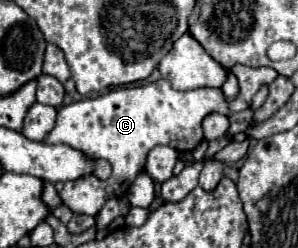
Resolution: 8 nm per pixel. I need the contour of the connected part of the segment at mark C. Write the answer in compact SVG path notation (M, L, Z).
M234 65L232 73L240 83L240 93L234 101L226 101L222 89L192 89L192 91L176 91L163 78L138 85L138 87L118 87L94 99L82 99L58 109L56 125L46 135L46 143L66 143L72 149L82 151L90 159L104 159L112 165L112 175L102 181L92 175L56 183L56 191L66 207L72 213L98 215L102 205L110 197L122 197L138 173L144 171L144 157L148 149L156 145L168 145L180 153L192 151L202 139L202 119L210 113L232 115L250 107L254 93L262 83L270 85L278 73L272 67L246 67Z

